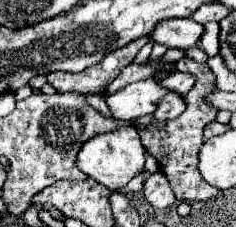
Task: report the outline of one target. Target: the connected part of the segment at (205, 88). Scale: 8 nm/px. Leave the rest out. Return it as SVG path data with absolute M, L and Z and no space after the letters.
M182 57L178 63L176 63L176 69L178 71L188 71L196 77L196 85L192 91L188 91L184 95L184 101L186 101L186 111L178 117L178 119L170 119L170 121L160 121L160 123L154 123L146 129L138 129L140 131L140 139L142 139L142 145L146 147L148 153L152 153L160 165L160 169L164 171L164 175L168 177L170 185L172 185L172 191L176 195L178 201L206 201L210 197L216 197L218 195L218 189L216 187L210 187L202 175L200 175L200 169L198 169L198 151L204 143L204 137L202 137L202 129L214 121L216 117L216 111L210 109L210 105L206 105L202 101L202 93L208 93L210 89L216 87L216 77L214 73L210 71L208 65L200 65L196 63L194 59L190 57Z

